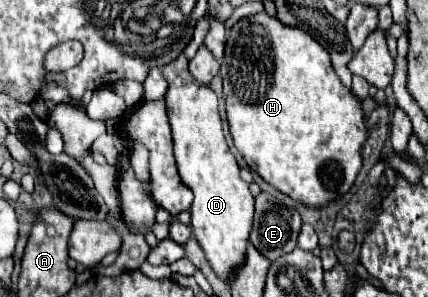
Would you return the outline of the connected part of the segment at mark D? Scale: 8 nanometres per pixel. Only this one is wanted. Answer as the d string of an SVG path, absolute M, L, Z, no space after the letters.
M182 53L162 67L162 75L166 75L168 81L164 99L174 135L174 155L182 181L194 191L194 203L190 207L194 235L202 245L212 269L222 279L228 279L234 267L238 267L246 255L246 243L254 213L254 197L248 189L248 183L240 177L236 157L226 145L222 121L218 115L216 93L206 85L198 85L198 81L190 77L186 65L188 59Z

